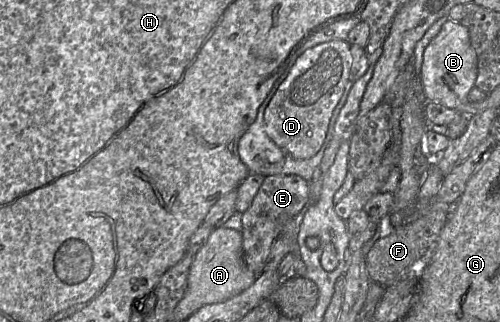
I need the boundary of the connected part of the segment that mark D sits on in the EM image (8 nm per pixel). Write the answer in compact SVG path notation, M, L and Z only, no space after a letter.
M335 39L307 48L297 56L265 111L269 138L295 159L309 159L322 147L333 111L350 80L351 45Z

